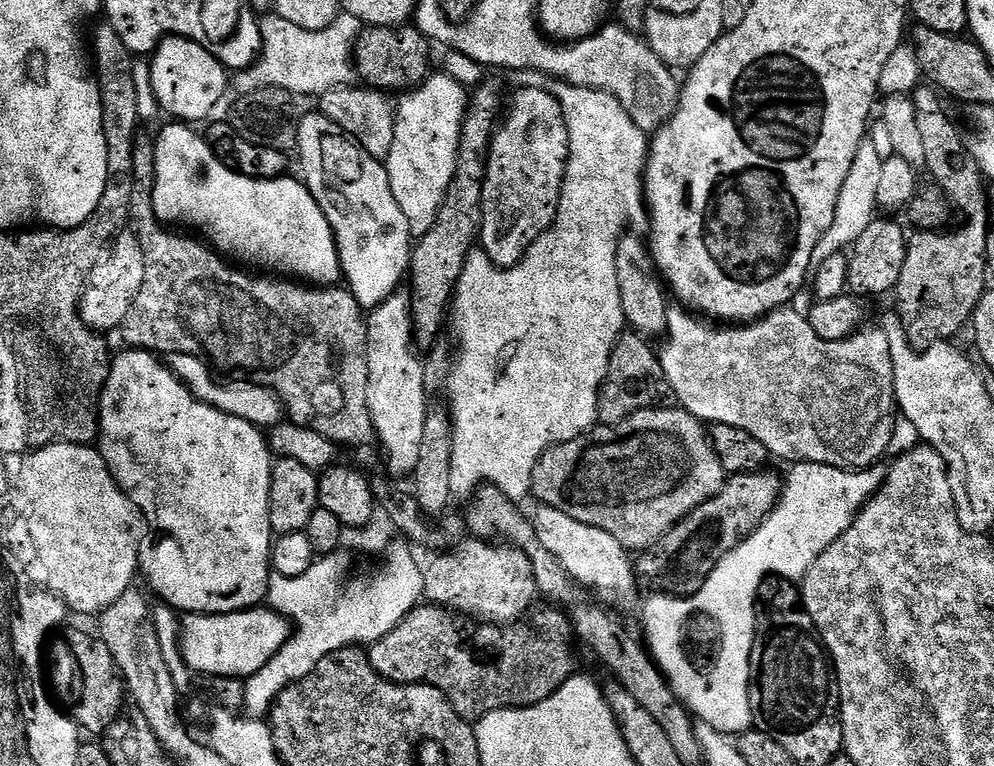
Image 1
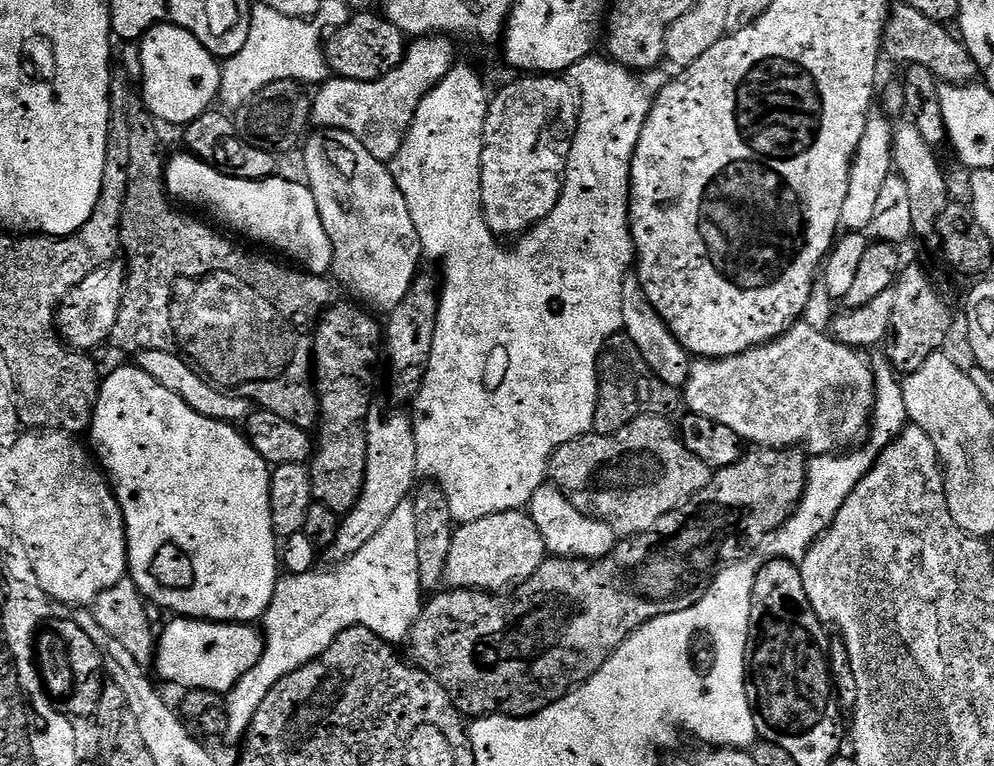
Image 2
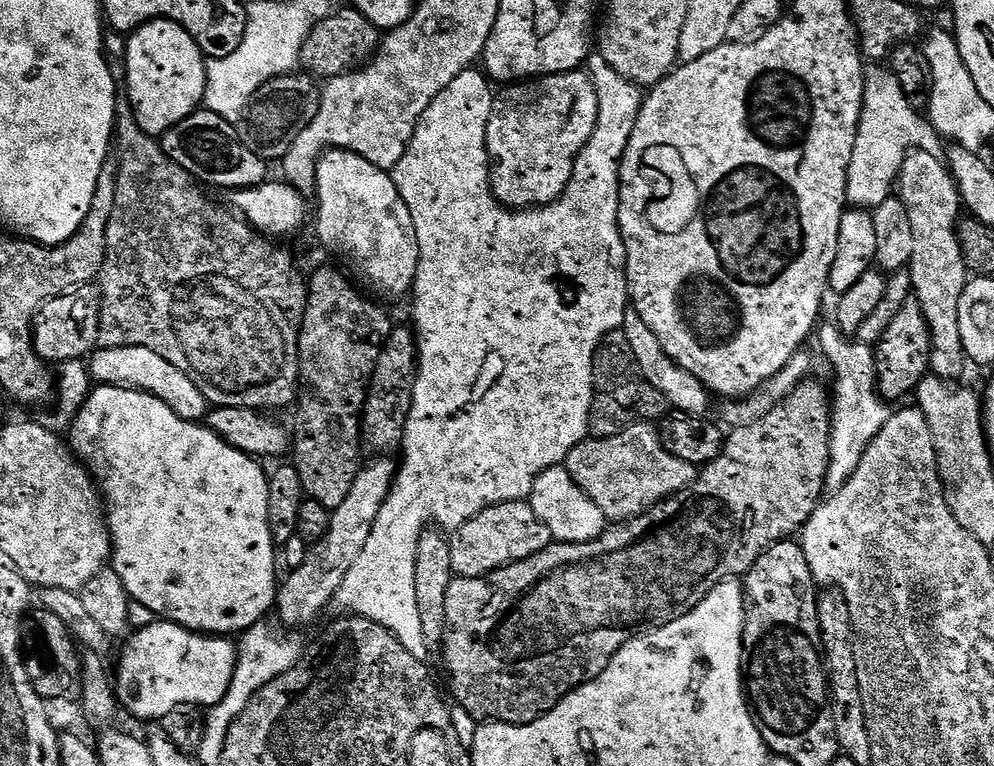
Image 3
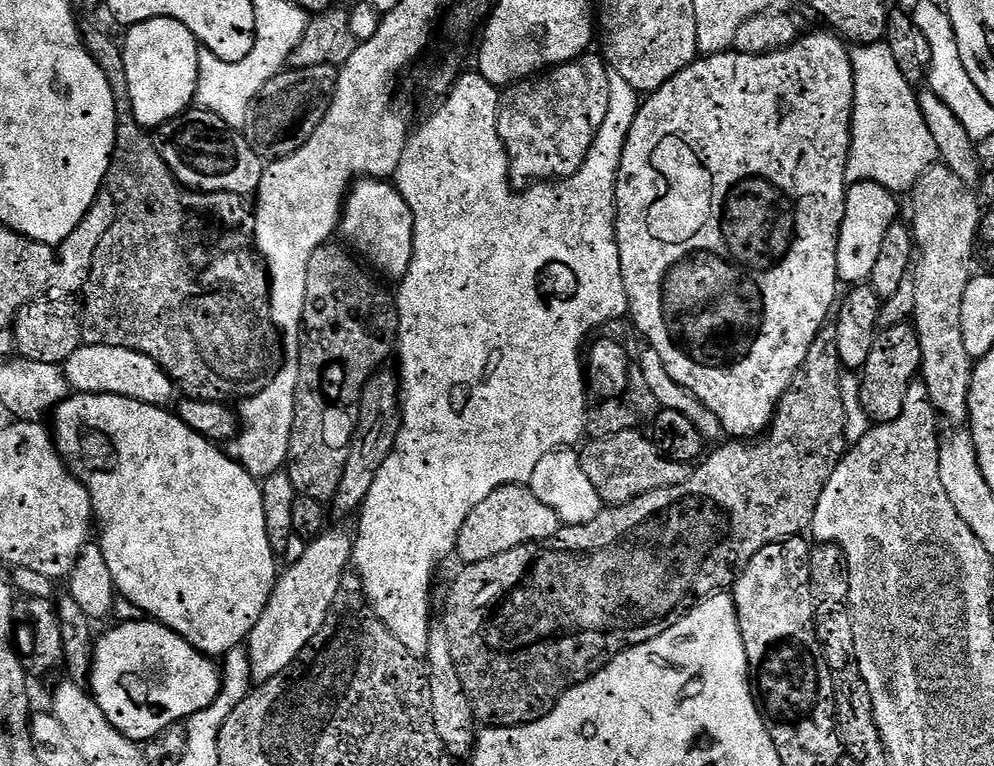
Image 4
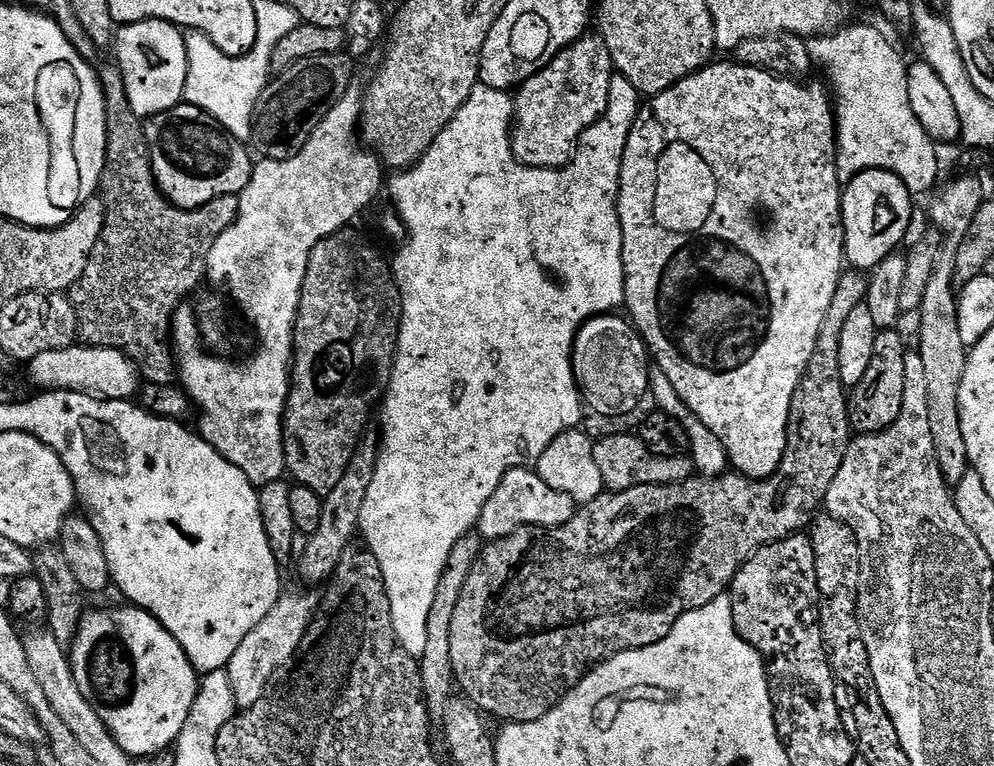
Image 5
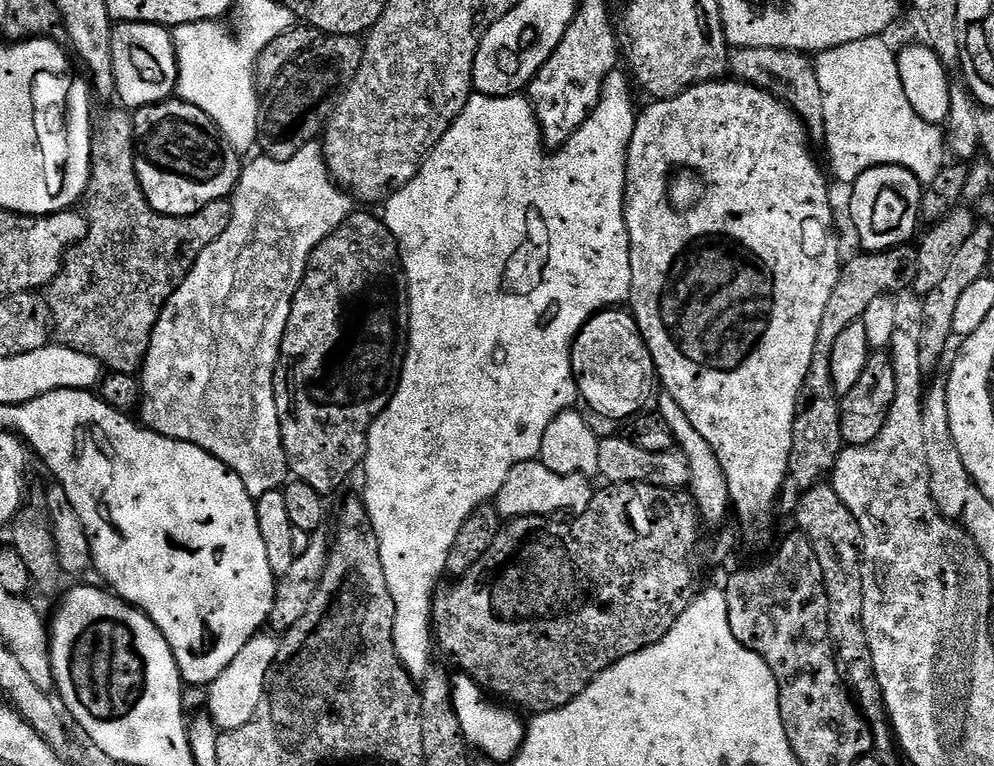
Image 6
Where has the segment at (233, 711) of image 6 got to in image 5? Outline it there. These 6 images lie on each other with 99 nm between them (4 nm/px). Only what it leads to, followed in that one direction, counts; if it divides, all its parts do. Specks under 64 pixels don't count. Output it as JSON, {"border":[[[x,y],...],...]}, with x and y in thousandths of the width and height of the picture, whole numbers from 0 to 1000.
{"border":[[[287,772],[276,796],[272,796],[272,802],[268,802],[268,807],[264,807],[264,812],[260,812],[260,817],[256,817],[252,828],[247,828],[243,843],[235,849],[235,859],[231,859],[228,875],[238,926],[256,922],[256,916],[264,911],[272,885],[282,873],[283,867],[298,858],[300,843],[322,791],[322,778],[314,774],[317,772],[306,772],[310,773]]]}

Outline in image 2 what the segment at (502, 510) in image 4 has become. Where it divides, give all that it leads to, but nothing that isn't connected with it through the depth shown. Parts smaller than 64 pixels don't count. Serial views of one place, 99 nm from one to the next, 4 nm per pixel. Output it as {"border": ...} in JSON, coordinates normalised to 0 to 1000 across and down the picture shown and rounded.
{"border":[[[520,666],[493,671],[489,676],[481,676],[472,684],[462,685],[456,693],[453,723],[449,728],[447,756],[455,768],[474,768],[499,775],[504,770],[511,770],[518,764],[526,762],[528,757],[535,753],[537,744],[541,744],[541,739],[547,736],[548,730],[547,704],[530,667]]]}

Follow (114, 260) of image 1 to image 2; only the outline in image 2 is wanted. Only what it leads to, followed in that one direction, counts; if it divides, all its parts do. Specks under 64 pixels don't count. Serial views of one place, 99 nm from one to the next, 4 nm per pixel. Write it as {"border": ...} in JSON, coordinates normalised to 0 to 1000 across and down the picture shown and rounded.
{"border":[[[110,342],[96,350],[82,368],[78,368],[60,390],[56,405],[56,437],[70,454],[86,462],[92,461],[101,448],[108,445],[115,431],[119,405],[127,375],[127,350],[124,343]]]}

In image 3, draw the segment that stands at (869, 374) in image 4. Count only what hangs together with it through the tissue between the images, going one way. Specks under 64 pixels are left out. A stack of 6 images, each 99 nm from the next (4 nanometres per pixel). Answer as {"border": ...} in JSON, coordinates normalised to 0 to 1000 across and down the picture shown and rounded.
{"border":[[[921,390],[912,392],[907,399],[899,420],[895,420],[891,436],[887,436],[885,445],[880,449],[879,458],[881,462],[881,507],[885,512],[885,518],[894,525],[905,522],[908,517],[916,518],[922,505],[930,497],[930,492],[935,490],[938,469],[938,437],[932,415],[928,410],[928,399],[923,397]]]}

